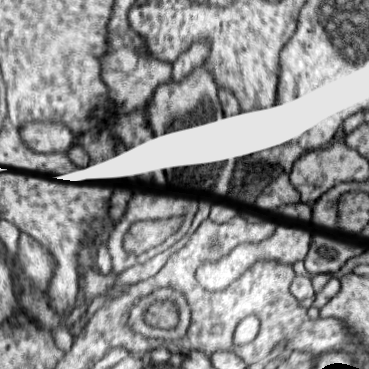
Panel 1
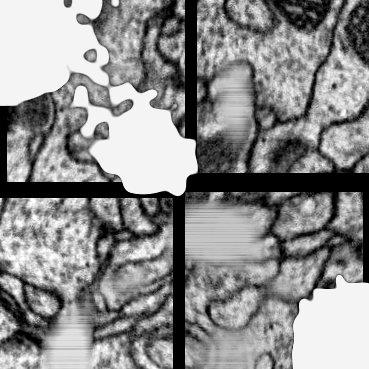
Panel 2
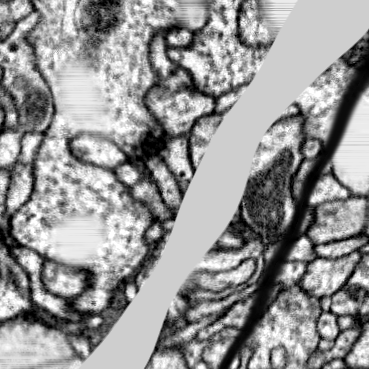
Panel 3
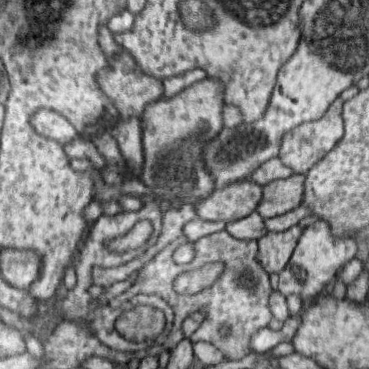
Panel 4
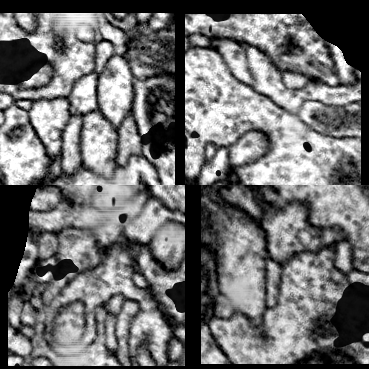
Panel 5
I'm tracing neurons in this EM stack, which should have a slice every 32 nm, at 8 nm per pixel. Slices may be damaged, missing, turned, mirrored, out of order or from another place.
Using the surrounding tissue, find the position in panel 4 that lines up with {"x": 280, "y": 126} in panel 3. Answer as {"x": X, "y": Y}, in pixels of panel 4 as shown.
{"x": 193, "y": 93}

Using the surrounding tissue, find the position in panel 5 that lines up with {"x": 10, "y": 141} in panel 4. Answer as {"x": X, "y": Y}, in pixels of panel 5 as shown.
{"x": 256, "y": 102}

